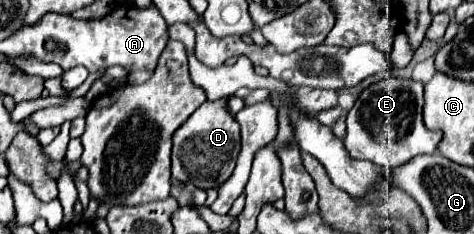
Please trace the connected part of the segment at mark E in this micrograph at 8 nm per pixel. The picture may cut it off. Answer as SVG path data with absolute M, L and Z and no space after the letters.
M385 77L381 81L371 83L367 89L361 91L357 97L353 109L347 113L347 137L345 137L345 147L351 157L355 159L367 159L377 165L383 165L387 169L399 167L413 159L415 155L421 153L433 153L437 149L437 143L441 141L439 131L429 131L423 125L423 83L413 81L413 79L397 79L397 77Z

